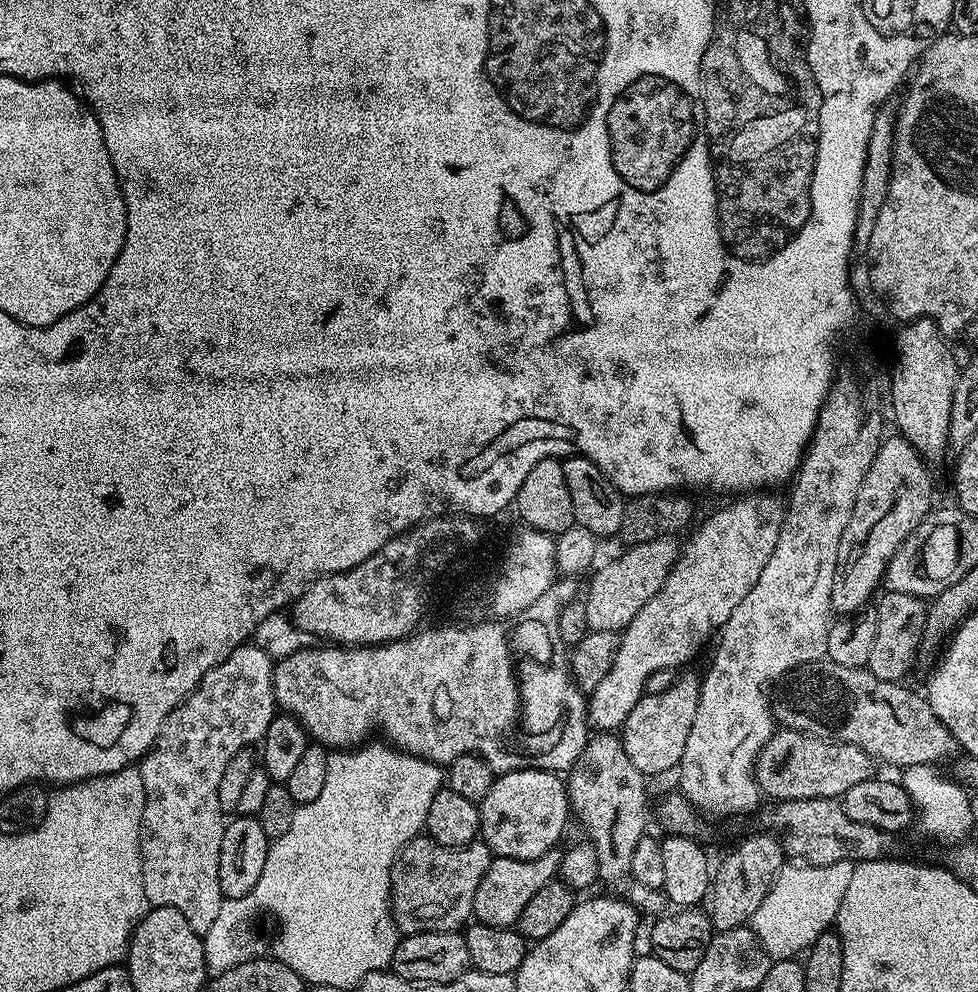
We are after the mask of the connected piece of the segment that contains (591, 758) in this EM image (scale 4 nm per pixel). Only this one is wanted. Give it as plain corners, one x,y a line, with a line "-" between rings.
600,730
589,735
588,744
566,773
568,807
580,819
587,843
598,850
598,870
603,883
627,881
632,875
634,850
646,835
648,824
648,788
645,776
626,755
619,735

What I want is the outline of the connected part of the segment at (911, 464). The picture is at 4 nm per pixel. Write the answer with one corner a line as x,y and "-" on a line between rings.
893,434
881,443
838,546
832,587
832,607
837,613
859,612
877,595
876,587
881,587
890,558
894,558
910,533
933,511
932,476
927,467
924,457
903,436

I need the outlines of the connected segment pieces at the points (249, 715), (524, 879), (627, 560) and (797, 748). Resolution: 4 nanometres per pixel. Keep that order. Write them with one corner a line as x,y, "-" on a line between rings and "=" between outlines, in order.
255,642
240,645
230,658
226,658
226,662
208,671
200,685
168,715
155,746
138,764
142,786
146,790
146,806
142,810
140,827
140,857
146,898
149,905
176,908
182,918
190,922
193,930
201,934
210,930
225,899
218,882
218,854
222,850
226,813
218,802
218,782
222,782
226,762
230,762
234,754
259,745
266,734
266,726
270,726
272,717
277,715
273,667
273,657
268,656
266,650
258,650
=
554,847
533,860
515,860
505,856
493,858
482,882
478,882
478,894
474,894
472,907
473,917
479,923
495,928
510,928
519,925
522,910
526,910
526,902
530,902
530,898
534,898
534,894
538,894
542,886
557,879
561,855
561,849
=
663,536
654,542
633,544
625,547
621,556
614,557
609,564
601,563
591,573
593,576
588,584
588,596
583,597
591,631
617,634
624,631
634,614
638,614
638,610
642,610
642,606
646,606
646,602
658,594
658,590
662,590
674,562
680,556
681,545
676,542
671,536
=
789,728
773,731
770,742
766,742
756,759
755,777
761,793
769,796
769,801
809,800
843,798
850,786
873,779
873,757
868,756
858,746
840,744
836,740
823,740
817,736
807,736
805,732
795,732

